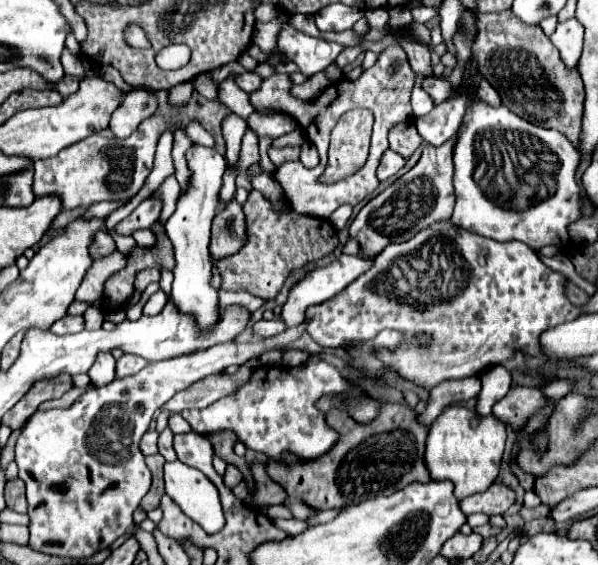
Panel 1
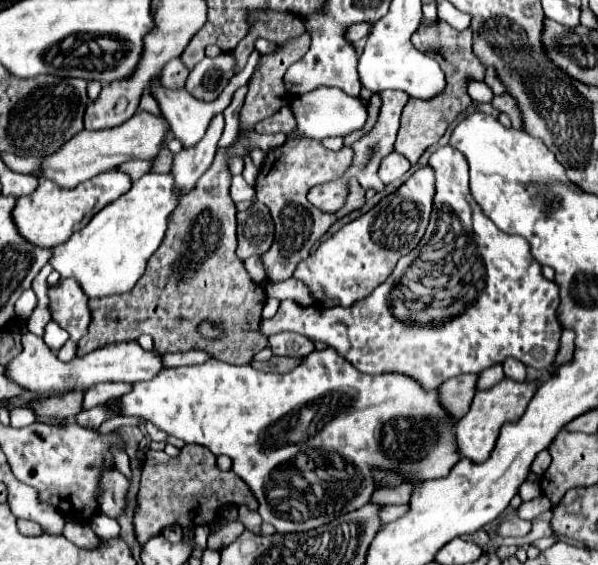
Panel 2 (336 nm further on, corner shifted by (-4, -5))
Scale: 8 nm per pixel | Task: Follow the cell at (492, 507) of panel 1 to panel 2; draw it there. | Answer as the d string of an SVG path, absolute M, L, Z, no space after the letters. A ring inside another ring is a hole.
M523 482L523 486L519 488L519 496L523 502L527 500L533 500L541 494L541 488L539 488L539 482Z

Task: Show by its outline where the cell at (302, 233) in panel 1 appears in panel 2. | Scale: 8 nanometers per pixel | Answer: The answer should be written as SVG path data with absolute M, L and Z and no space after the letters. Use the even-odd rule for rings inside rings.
M289 140L265 156L265 162L255 182L255 190L257 190L257 200L271 210L271 216L275 222L275 240L271 248L265 254L261 254L261 264L267 272L269 282L281 282L291 278L297 264L309 256L311 246L339 218L347 216L353 210L359 210L365 204L365 190L361 188L357 178L351 178L349 198L339 212L325 214L317 210L313 204L309 204L307 200L307 192L313 186L335 180L341 174L341 170L347 170L347 166L351 164L351 158L353 158L351 148L341 148L337 152L331 152L331 150L325 150L317 140Z

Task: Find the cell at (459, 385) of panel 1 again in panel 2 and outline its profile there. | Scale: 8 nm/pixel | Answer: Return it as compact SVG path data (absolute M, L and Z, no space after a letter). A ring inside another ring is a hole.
M493 366L493 368L487 368L479 374L479 380L477 380L477 390L489 390L493 388L495 384L499 384L503 380L503 370L501 366Z

